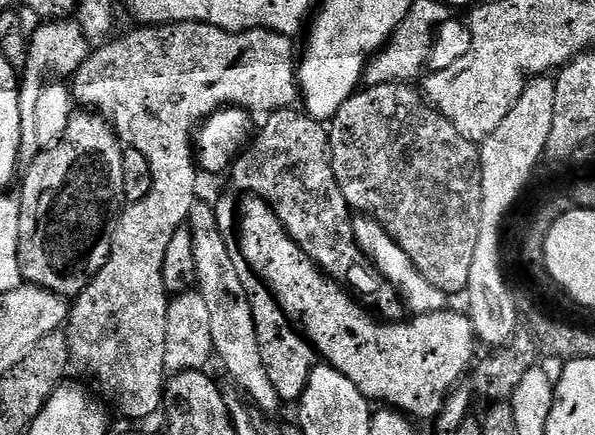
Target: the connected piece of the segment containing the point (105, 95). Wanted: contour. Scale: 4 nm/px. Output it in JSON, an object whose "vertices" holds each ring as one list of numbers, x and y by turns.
{"vertices":[[180,22,157,28,146,24,141,28,134,29,138,30,124,35,123,38,115,37,113,40,99,45,102,46,99,50,97,47,89,54,84,60,84,64,80,64,80,68,72,76,72,93,75,103,79,107,89,108,94,112,101,111,105,117,110,119,115,132,118,133,118,141,122,143,123,147,142,153,144,160,148,160,148,164,152,164,152,192,148,192,148,196,144,196,144,200,140,200,137,204,127,205,123,209,122,215,118,218,118,227,114,229,108,260,104,264,104,268,100,268,100,272,96,272,96,276,90,281,88,288,84,288,84,292,80,292,77,298,73,299,68,310,68,321,64,327,64,333,70,349,70,365,75,371,78,369,79,375,77,374,77,377,79,379,89,383,111,407,114,405,124,417,150,418,154,413,159,413,162,410,162,395,168,381,168,371,164,364,164,340,168,328,170,298,163,282,164,255,169,242,172,241,172,236,176,236,176,232,181,226,187,225,190,209,193,208,196,201,194,193,198,190,198,174,200,175,199,167,196,165,196,131,207,118,211,118,216,111,223,108,237,108,254,116,257,114,269,116,280,110,291,109,295,105,294,101,297,103,300,98,299,67,296,65,296,56,294,58,295,39,289,34,278,34,275,30,263,30,261,28,256,30,225,30,224,28,209,26,206,22]]}

